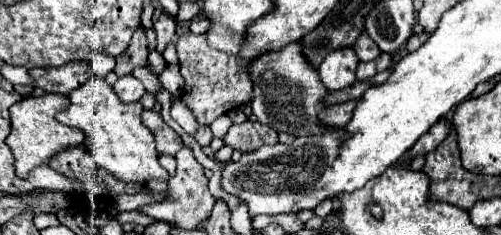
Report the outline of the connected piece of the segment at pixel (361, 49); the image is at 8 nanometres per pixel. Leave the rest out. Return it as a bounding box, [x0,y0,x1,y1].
[354,31,382,61]

